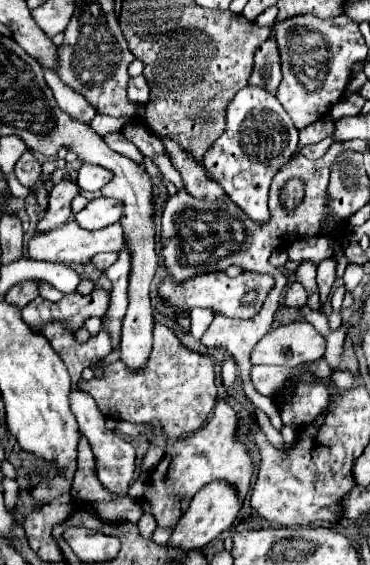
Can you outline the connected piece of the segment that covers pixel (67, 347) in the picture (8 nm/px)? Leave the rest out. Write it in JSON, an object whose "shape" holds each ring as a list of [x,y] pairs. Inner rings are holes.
{"shape":[[[46,324],[42,332],[50,340],[52,348],[58,352],[62,362],[66,364],[74,386],[78,384],[84,368],[94,366],[112,350],[110,336],[106,336],[106,328],[102,328],[96,336],[91,336],[86,344],[76,342],[74,334],[70,334],[70,330],[66,330],[64,324]]]}

